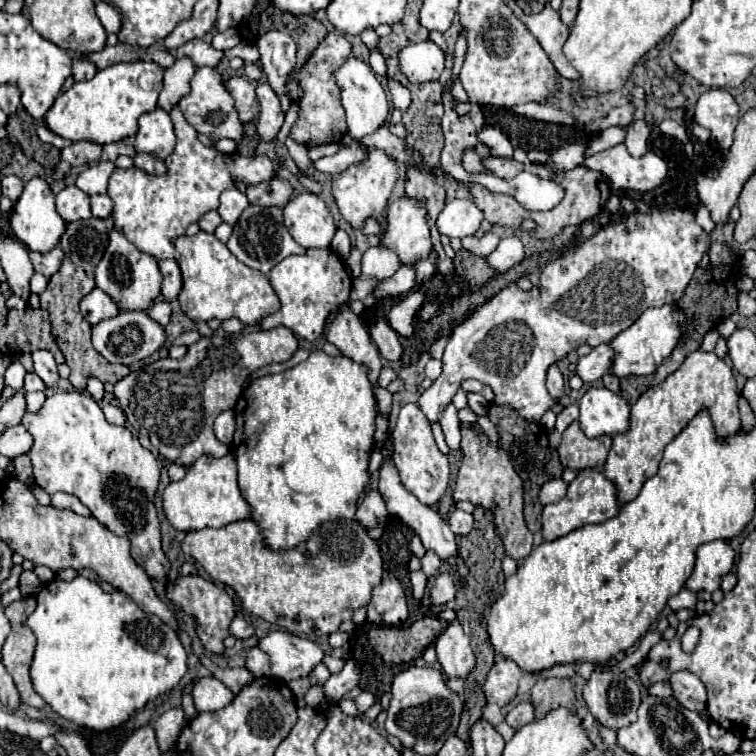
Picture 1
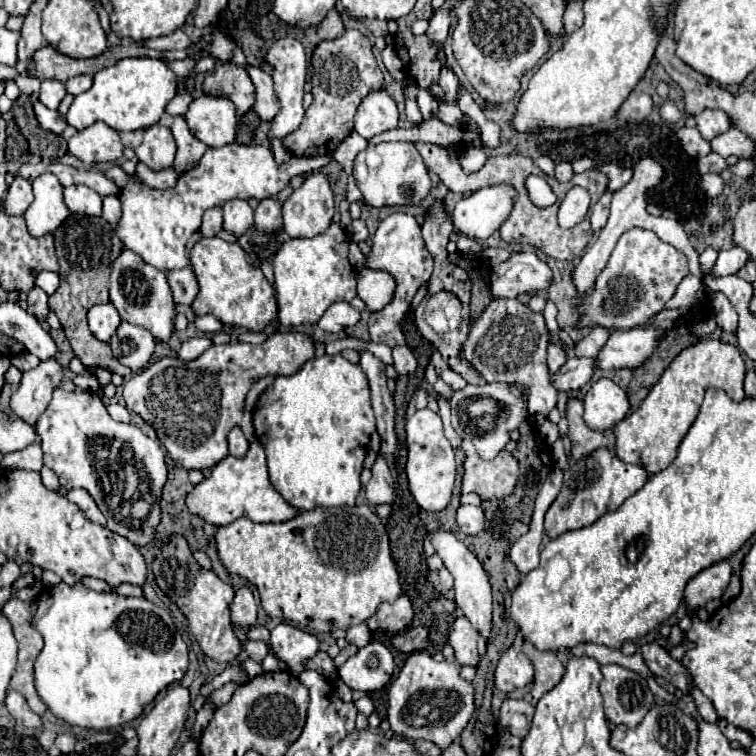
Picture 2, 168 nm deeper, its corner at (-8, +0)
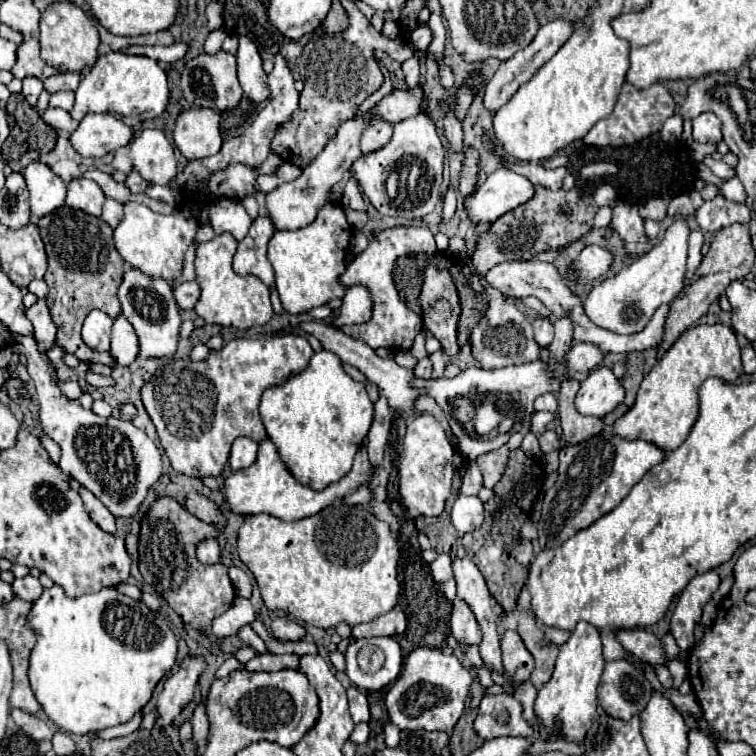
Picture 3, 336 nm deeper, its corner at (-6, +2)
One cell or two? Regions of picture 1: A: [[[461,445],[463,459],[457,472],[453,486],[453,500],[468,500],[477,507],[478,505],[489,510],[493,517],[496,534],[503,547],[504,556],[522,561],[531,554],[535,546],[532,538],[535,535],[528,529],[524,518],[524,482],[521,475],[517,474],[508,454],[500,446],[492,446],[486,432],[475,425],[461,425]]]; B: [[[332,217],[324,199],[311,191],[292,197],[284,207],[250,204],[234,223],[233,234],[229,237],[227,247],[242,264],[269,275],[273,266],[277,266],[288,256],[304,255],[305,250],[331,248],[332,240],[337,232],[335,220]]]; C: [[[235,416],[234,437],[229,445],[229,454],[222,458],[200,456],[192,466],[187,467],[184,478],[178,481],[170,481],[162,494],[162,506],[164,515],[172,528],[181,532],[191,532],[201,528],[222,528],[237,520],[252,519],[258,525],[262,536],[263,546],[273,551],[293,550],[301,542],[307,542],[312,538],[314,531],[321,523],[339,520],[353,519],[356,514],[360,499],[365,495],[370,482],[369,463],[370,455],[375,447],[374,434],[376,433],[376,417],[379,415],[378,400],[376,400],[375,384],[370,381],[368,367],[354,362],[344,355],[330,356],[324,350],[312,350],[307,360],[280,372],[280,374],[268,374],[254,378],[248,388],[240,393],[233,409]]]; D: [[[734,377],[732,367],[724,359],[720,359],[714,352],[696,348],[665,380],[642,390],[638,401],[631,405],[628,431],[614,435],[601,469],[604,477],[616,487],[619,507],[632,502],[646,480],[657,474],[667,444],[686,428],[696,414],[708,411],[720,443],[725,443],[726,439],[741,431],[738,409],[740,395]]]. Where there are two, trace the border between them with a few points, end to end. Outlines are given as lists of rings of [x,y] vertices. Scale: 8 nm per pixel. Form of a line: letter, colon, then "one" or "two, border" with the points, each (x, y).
A: one
B: two, border (283, 207), (283, 223), (291, 237), (305, 249)
C: two, border (229, 452), (235, 460), (237, 486), (249, 507), (250, 518)
D: one

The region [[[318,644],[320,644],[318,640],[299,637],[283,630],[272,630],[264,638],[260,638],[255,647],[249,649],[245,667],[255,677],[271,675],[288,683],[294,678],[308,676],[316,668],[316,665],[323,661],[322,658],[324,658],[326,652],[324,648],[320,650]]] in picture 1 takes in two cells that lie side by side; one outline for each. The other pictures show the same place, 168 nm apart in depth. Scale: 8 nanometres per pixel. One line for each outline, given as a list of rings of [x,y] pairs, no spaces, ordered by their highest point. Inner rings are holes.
[[[272,630],[269,631],[264,638],[260,638],[257,645],[258,648],[266,652],[270,658],[271,676],[274,678],[281,678],[281,681],[288,683],[294,680],[294,678],[308,676],[308,674],[316,668],[316,665],[323,661],[322,658],[324,658],[326,652],[324,648],[320,650],[318,644],[320,644],[318,640],[299,637],[283,630]]]
[[[258,645],[252,647],[247,652],[246,669],[255,677],[268,677],[271,675],[271,662],[268,654],[258,648]]]

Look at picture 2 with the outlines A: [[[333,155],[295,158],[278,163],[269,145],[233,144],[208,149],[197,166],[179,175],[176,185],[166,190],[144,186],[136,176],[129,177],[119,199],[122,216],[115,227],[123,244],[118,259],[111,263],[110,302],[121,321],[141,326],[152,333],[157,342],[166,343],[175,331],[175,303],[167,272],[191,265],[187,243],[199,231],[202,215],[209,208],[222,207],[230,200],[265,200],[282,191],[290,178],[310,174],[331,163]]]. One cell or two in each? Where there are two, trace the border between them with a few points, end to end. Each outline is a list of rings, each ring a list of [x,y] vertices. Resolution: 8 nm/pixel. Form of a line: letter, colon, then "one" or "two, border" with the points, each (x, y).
A: two, border (123, 249), (130, 249), (147, 263), (166, 272)

